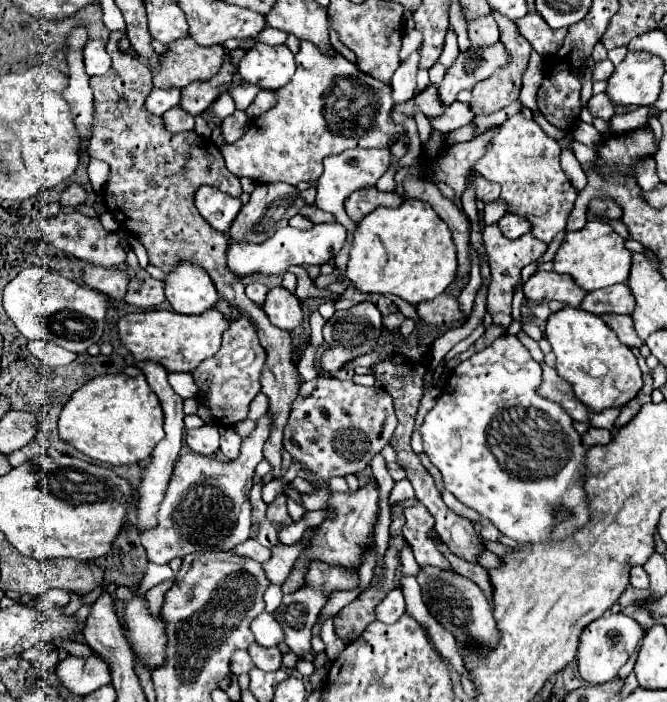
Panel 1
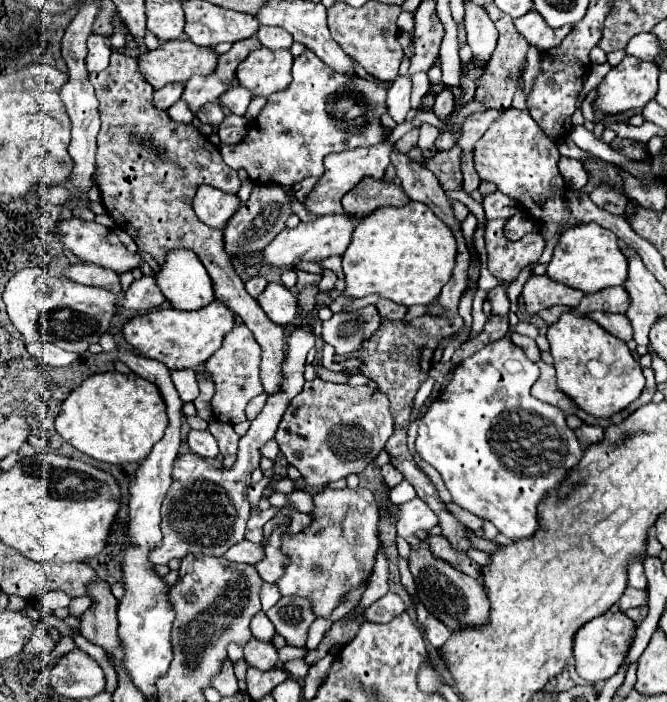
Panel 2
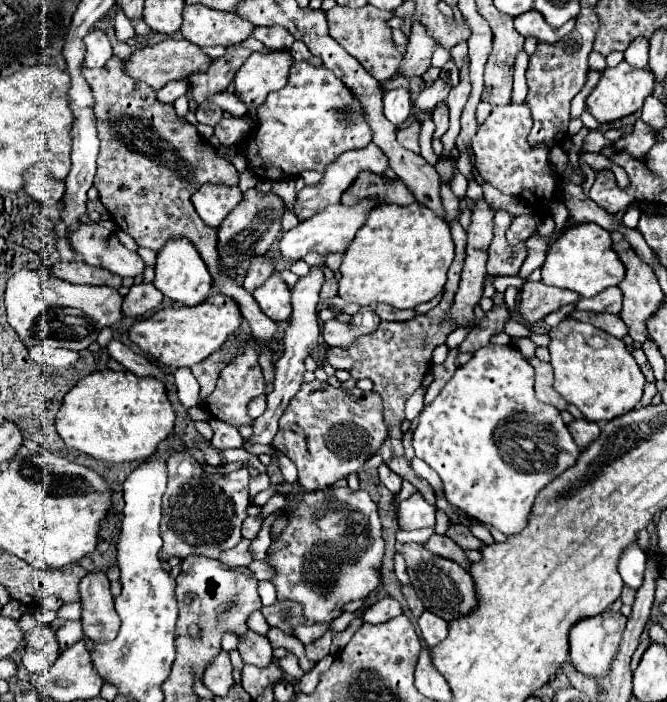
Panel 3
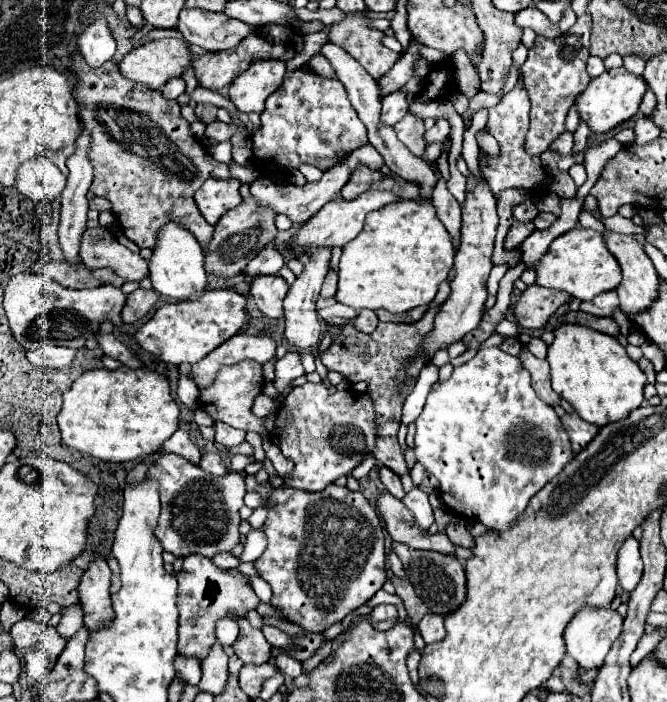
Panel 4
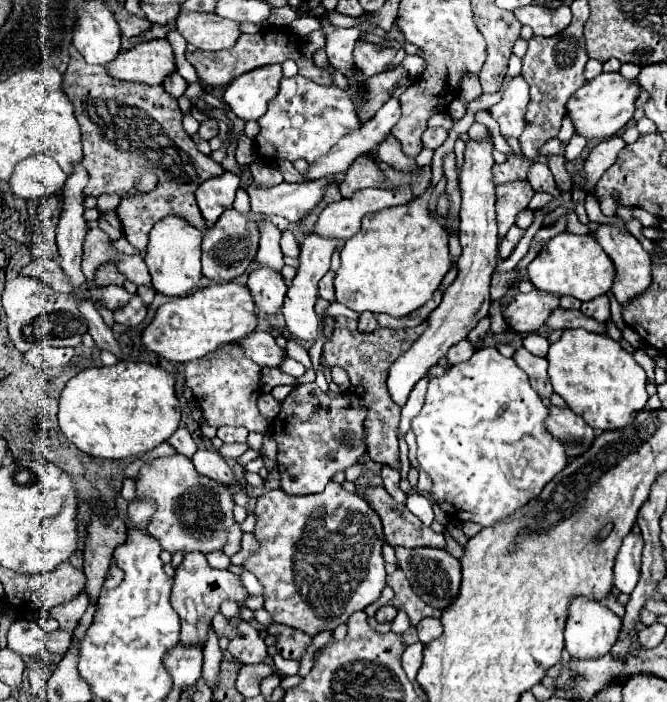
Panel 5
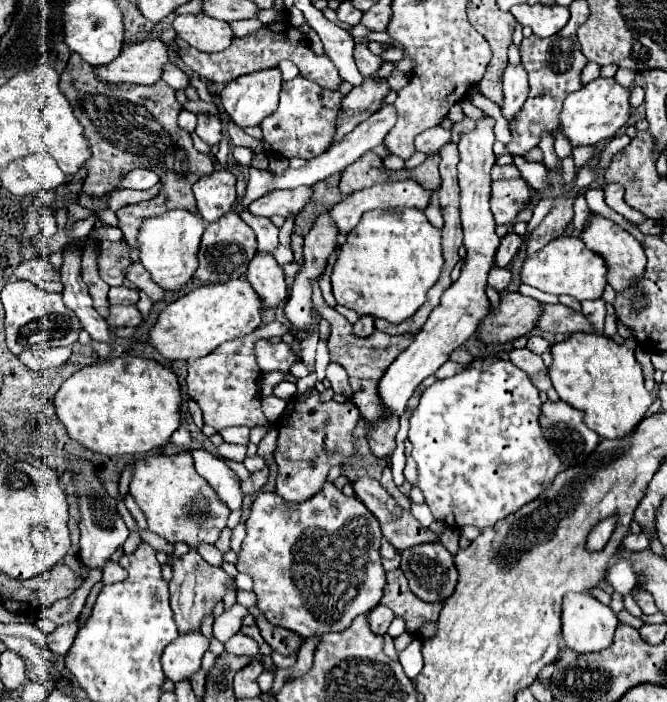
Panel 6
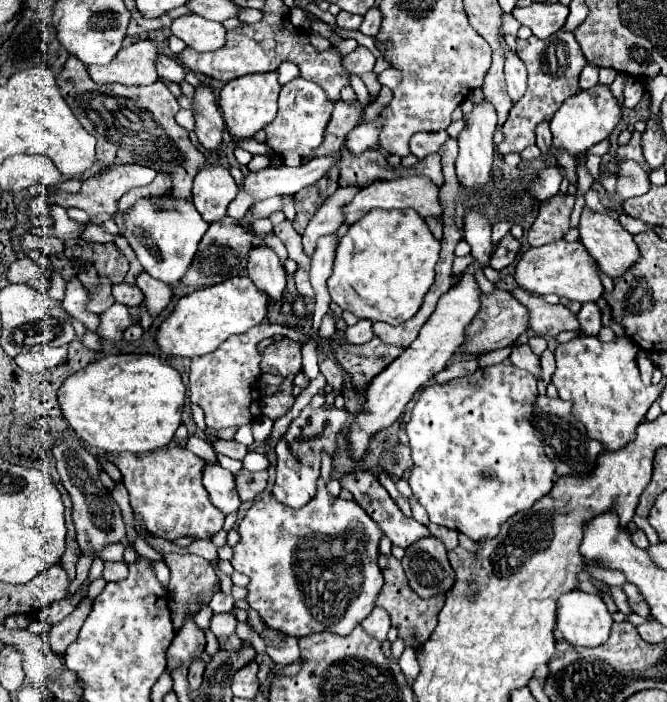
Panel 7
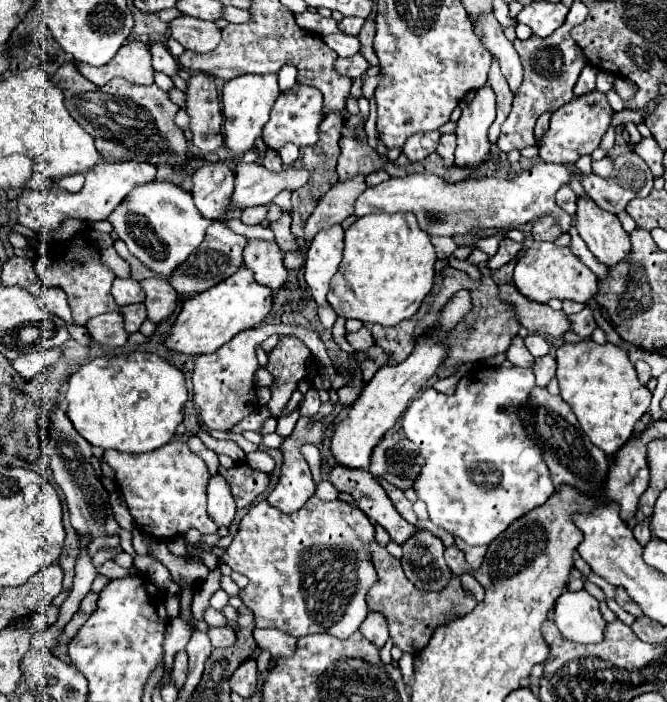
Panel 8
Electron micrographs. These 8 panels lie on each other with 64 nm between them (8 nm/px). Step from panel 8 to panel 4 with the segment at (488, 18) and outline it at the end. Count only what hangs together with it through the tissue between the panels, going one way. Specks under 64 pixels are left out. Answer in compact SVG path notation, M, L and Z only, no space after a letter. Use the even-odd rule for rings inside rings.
M520 86L512 88L494 108L490 108L490 118L484 132L492 134L498 140L500 154L488 158L488 164L484 164L484 176L494 194L504 192L504 188L524 188L534 200L542 198L540 186L546 180L546 170L542 166L540 156L528 156L528 152L524 152L524 136L530 124L528 112L530 112L530 100L526 88Z

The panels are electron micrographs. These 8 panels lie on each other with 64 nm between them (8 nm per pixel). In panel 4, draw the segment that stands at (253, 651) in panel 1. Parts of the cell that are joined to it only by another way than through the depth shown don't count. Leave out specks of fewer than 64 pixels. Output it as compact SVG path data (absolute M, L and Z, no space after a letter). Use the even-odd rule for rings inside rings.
M240 620L240 636L234 642L234 650L236 656L244 662L244 664L264 664L270 660L270 644L264 638L262 630L252 628L248 624L248 620Z

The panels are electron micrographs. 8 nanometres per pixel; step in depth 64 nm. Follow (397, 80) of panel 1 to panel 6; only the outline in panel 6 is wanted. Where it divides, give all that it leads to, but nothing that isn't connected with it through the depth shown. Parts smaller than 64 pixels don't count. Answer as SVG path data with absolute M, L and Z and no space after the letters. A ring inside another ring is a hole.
M392 104L382 106L378 112L374 112L366 122L362 122L360 126L356 126L350 134L344 136L344 140L336 142L334 146L330 146L324 154L316 156L316 160L308 160L302 168L294 170L288 168L282 176L276 176L276 182L272 188L298 188L298 186L314 186L316 182L334 176L334 174L342 174L346 166L350 166L354 160L358 160L362 154L366 154L368 150L374 150L376 146L384 144L384 136L390 132L390 128L396 124L396 108L392 108Z

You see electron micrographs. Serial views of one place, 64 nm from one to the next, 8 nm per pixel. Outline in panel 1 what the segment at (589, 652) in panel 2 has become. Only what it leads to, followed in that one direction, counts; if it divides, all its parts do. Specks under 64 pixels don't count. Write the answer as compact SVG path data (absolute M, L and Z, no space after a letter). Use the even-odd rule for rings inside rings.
M624 612L600 616L592 624L588 624L588 628L584 628L584 632L580 636L580 646L578 646L580 676L590 684L604 684L608 680L614 680L618 676L618 670L632 656L632 652L638 650L642 638L644 638L644 630L632 616L628 616Z

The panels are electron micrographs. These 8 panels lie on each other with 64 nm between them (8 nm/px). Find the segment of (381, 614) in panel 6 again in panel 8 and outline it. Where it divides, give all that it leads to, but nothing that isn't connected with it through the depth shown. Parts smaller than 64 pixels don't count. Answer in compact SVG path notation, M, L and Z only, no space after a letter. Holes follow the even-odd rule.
M370 612L370 616L360 626L360 632L368 636L368 640L378 648L382 648L388 640L388 622L384 620L384 616L380 616L380 612Z

